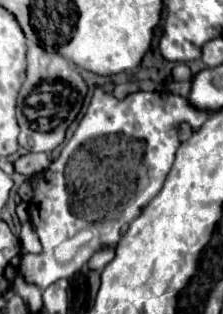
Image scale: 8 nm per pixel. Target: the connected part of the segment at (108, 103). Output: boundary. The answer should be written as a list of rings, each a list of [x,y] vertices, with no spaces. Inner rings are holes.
[[[97,86],[71,140],[61,148],[61,154],[49,168],[31,180],[33,196],[29,200],[29,220],[41,238],[43,252],[21,258],[19,272],[23,280],[45,290],[59,278],[71,278],[103,248],[101,240],[105,230],[107,246],[115,246],[121,226],[129,224],[143,204],[159,194],[171,170],[175,150],[179,148],[179,124],[189,122],[199,130],[205,120],[207,112],[191,108],[183,96],[169,92],[133,92],[117,100]],[[81,230],[89,230],[91,240],[81,244],[71,258],[59,260],[57,248]]]

